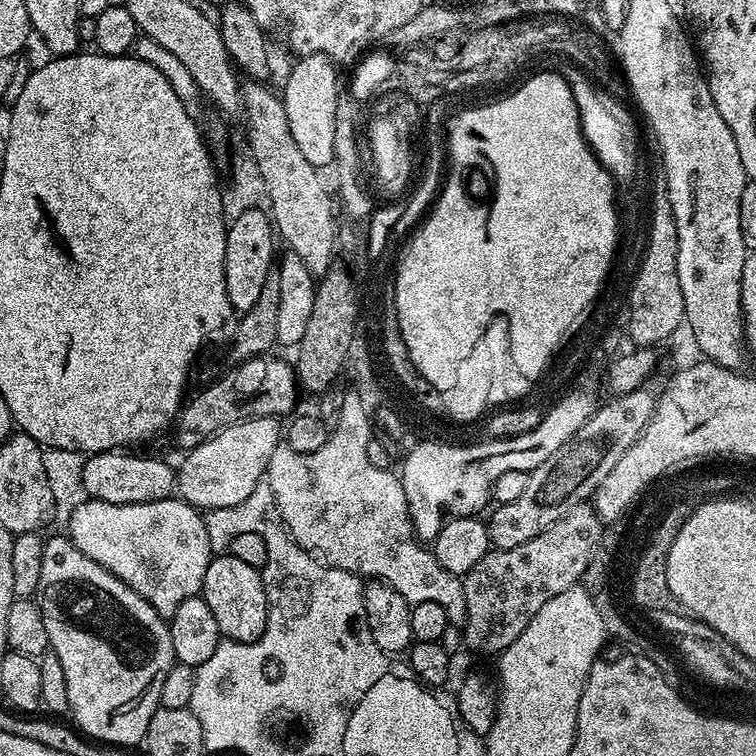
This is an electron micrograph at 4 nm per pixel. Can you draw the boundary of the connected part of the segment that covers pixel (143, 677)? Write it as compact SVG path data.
M64 534L52 537L49 535L45 539L42 550L42 575L40 575L34 599L42 610L42 622L46 622L48 647L56 655L58 662L62 662L62 670L66 674L66 690L70 693L68 712L76 719L75 727L85 737L96 742L103 742L108 746L139 745L150 726L150 718L154 718L157 708L160 707L162 682L165 680L166 674L170 674L172 665L176 663L174 642L170 642L169 621L160 616L158 610L154 610L154 606L150 606L150 602L146 602L146 598L142 598L142 594L138 594L133 588L126 586L126 582L122 582L114 574L110 574L110 570L98 566L98 562L94 562L94 558L86 558L86 554L82 554L82 550L78 550L78 546L74 546L72 539Z

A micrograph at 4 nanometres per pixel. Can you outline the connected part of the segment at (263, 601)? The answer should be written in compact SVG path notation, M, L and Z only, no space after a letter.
M231 554L213 555L210 566L206 566L202 595L218 621L218 630L223 639L245 644L254 642L266 630L268 599L264 577L261 569L242 562L242 558L234 558Z

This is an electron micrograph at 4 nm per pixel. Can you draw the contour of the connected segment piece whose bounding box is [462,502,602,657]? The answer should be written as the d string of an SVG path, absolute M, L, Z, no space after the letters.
M585 502L574 506L558 522L546 526L542 534L530 538L530 542L522 542L522 546L514 546L503 550L489 550L464 577L464 593L466 594L466 622L462 626L462 644L465 649L472 652L481 652L484 656L495 657L497 654L506 651L530 626L530 618L550 602L562 590L570 590L581 583L584 571L589 571L589 564L585 561L588 556L588 549L592 548L593 540L596 539L596 531L600 529L602 521L595 507L591 503Z

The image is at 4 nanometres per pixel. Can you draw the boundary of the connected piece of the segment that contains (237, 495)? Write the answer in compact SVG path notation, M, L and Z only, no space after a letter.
M254 416L226 426L197 448L187 449L188 457L175 469L179 499L201 510L238 506L265 479L270 454L281 442L282 424L274 416Z

